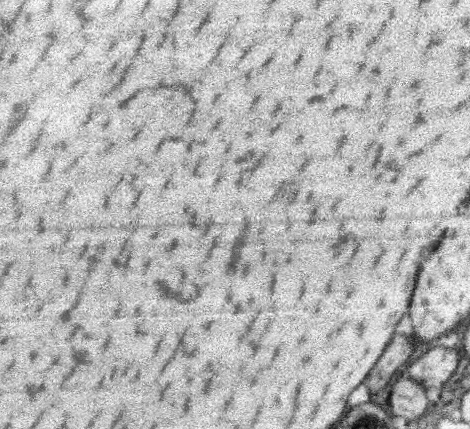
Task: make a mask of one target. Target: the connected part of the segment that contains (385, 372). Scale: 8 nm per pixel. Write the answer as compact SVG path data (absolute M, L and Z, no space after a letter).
M394 334L391 337L391 342L387 343L382 350L383 354L377 358L377 362L367 373L367 378L363 380L363 386L367 388L369 395L381 390L395 372L405 368L403 364L407 362L412 350L410 336Z

